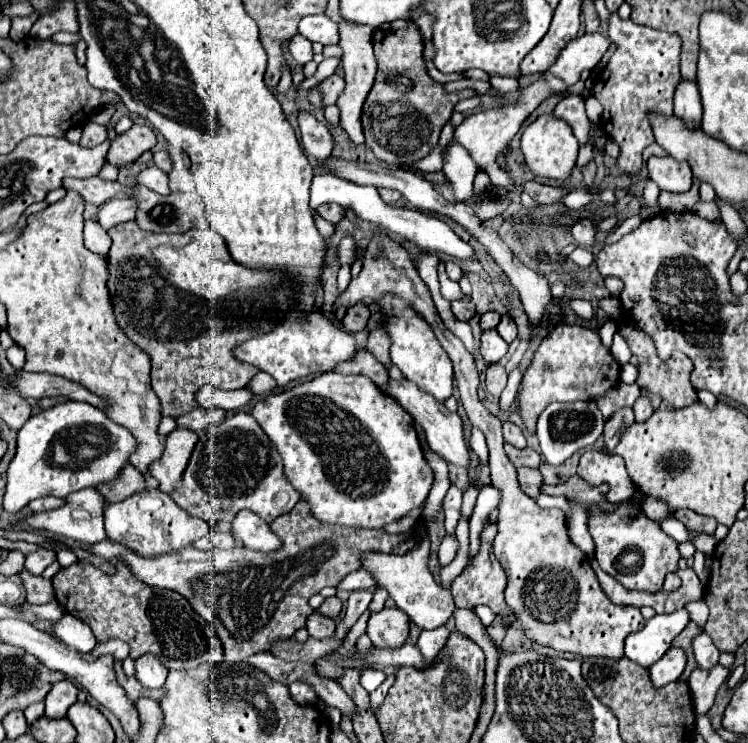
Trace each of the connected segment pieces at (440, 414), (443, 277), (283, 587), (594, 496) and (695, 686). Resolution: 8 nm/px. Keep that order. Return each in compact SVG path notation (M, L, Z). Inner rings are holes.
M407 378L405 380L389 380L385 384L385 394L397 398L397 404L401 404L401 408L405 408L405 412L409 412L413 416L413 420L425 430L427 442L433 452L441 454L447 462L453 462L457 466L469 464L469 448L467 448L465 436L463 436L463 422L457 412L449 412L441 402L433 400L427 392L421 392L417 388L417 384L413 384Z
M441 261L438 266L438 275L441 284L440 291L443 294L443 298L447 298L447 300L459 300L461 298L461 288L459 288L457 282L451 282L447 278L444 261Z
M299 500L295 508L287 514L281 514L273 524L273 532L283 540L283 548L277 552L255 552L249 548L233 548L233 550L195 550L193 546L183 548L181 552L167 552L165 556L137 556L137 552L129 552L127 548L121 548L121 544L113 544L113 540L103 540L99 544L89 546L89 552L101 560L107 560L109 564L123 562L137 580L157 586L157 588L169 588L179 592L189 600L193 610L197 614L209 616L209 622L215 626L215 632L223 644L223 654L227 662L243 662L249 656L267 650L275 640L291 638L299 628L305 626L305 620L309 614L313 614L313 608L309 606L309 598L317 594L325 586L337 588L339 582L361 568L361 556L365 552L385 552L385 554L405 554L411 548L419 544L423 534L427 532L423 520L419 520L413 528L409 528L403 534L387 534L383 528L379 530L361 530L361 528L341 528L341 524L321 524L311 512L309 504L305 500Z
M571 476L565 484L557 484L557 486L547 486L543 484L543 492L545 494L551 494L551 496L569 496L585 506L593 506L598 504L602 509L608 512L612 512L617 508L616 504L610 504L605 501L605 492L608 492L609 486L607 484L601 484L599 486L591 486L587 484L585 480L581 480L579 476Z
M717 664L711 670L695 668L691 672L691 676L689 676L689 688L691 688L693 706L695 706L695 712L697 714L707 714L707 710L715 702L717 690L727 680L727 676L729 676L729 670L723 668L721 664Z

